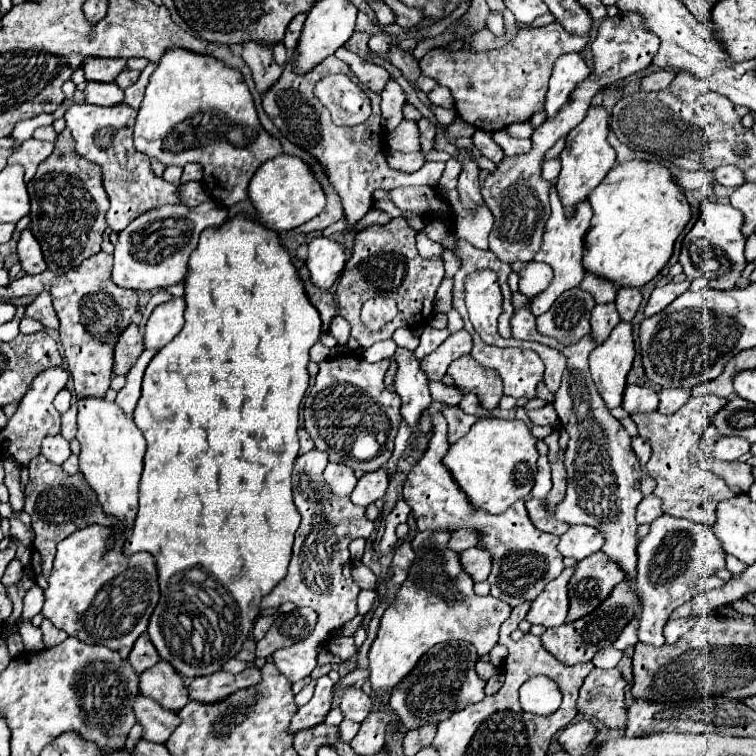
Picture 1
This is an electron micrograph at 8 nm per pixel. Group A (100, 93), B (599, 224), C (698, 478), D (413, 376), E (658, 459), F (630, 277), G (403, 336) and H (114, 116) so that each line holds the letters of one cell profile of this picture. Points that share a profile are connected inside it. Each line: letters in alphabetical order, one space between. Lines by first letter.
A
B F
C E
D
G
H

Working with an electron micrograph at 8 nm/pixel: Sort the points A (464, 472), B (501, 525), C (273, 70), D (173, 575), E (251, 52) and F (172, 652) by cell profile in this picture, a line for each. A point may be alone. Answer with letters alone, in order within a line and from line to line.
A
B
C E
D F

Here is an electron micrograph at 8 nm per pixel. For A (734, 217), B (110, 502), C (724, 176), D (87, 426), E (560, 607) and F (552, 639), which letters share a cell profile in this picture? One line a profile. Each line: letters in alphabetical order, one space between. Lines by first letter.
A
B D
C
E
F

